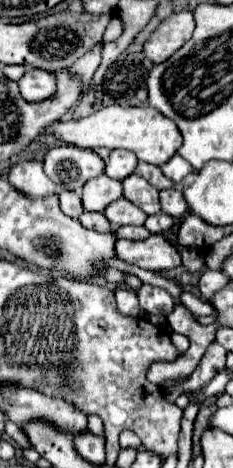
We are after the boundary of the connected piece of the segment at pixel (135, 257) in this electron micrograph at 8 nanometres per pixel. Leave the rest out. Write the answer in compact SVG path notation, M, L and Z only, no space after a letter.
M154 234L142 242L118 238L114 250L118 259L154 272L176 268L182 262L178 250L164 236Z

